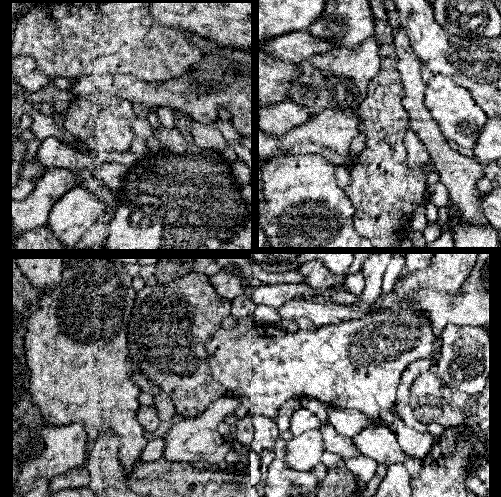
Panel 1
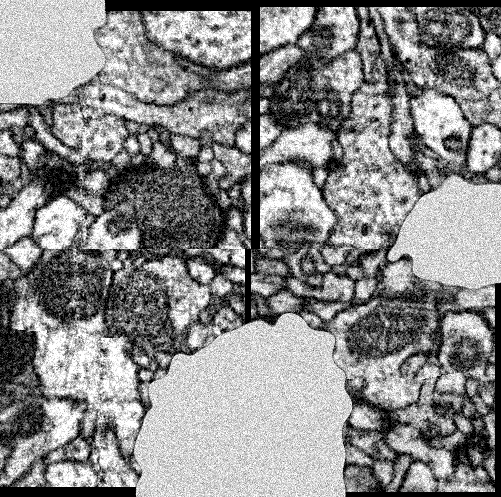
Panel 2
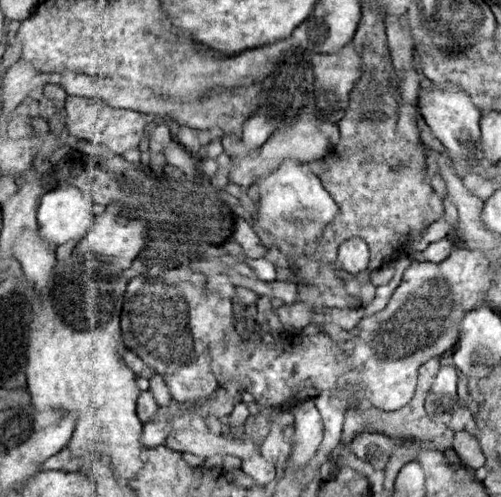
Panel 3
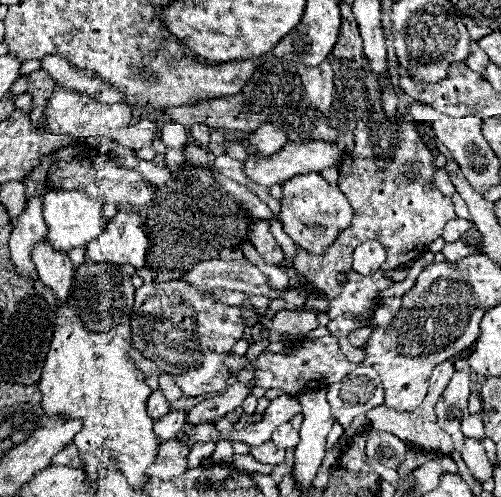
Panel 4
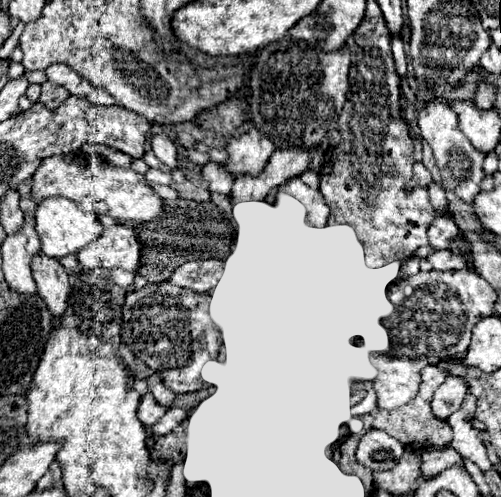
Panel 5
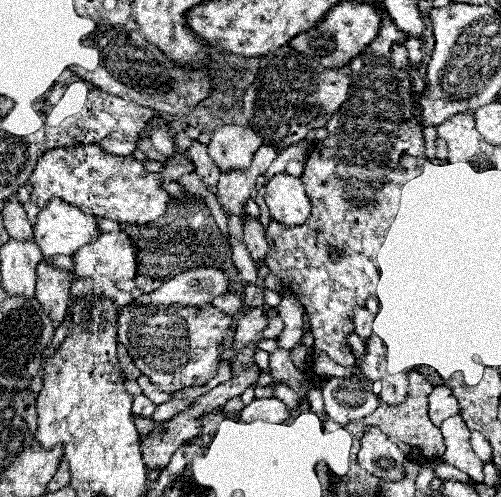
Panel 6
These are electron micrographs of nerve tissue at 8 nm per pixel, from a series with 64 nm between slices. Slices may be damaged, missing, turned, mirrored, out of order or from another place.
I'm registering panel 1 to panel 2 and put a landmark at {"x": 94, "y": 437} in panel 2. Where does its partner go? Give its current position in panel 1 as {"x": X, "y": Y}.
{"x": 95, "y": 464}

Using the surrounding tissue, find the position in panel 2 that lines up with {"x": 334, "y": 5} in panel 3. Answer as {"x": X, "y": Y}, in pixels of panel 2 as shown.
{"x": 336, "y": 16}

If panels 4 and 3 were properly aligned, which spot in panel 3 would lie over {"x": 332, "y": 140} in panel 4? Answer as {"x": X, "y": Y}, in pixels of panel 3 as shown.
{"x": 314, "y": 132}

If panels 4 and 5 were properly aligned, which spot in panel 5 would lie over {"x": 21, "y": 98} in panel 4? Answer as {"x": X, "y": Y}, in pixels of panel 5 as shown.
{"x": 36, "y": 108}

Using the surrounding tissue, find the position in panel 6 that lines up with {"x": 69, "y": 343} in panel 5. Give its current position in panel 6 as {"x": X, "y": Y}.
{"x": 69, "y": 342}

